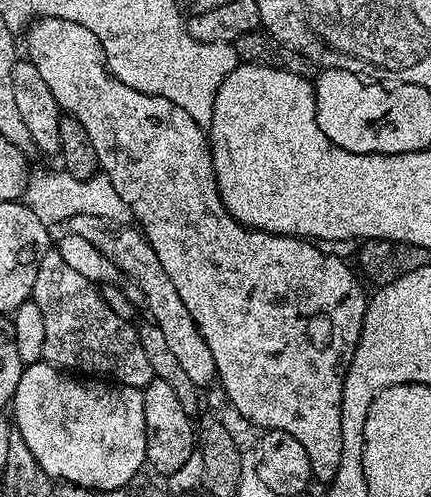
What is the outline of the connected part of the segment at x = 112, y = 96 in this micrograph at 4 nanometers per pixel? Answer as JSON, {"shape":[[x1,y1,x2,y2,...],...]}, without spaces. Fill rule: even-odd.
{"shape":[[43,16,35,19,26,29,24,39,26,39,25,55,32,62,32,66,40,70,40,75,43,76,48,90,52,90,52,98,56,98,58,107,63,113,75,116,80,126,88,130,88,138,92,138,92,146,98,155,99,169,109,178,112,186,116,186,116,194,120,194,120,198,130,209,131,217,135,221,138,219,137,227,152,246,152,250,156,250,156,258,160,258,160,266,164,266,164,274,172,278,176,286,176,294,180,294,184,306,188,306,188,314,192,314,204,342,208,342,208,348,212,350,218,370,217,377,219,383,222,382,220,388,228,404,231,404,248,423,255,424,256,427,262,428,261,430,284,430,292,434,292,438,296,438,300,446,304,446,304,451,308,453,315,481,337,481,342,457,342,391,346,381,346,371,354,357,358,339,362,336,362,323,368,303,367,293,362,293,362,288,358,285,359,277,355,269,353,267,350,269,346,265,349,263,341,256,325,256,321,247,309,239,297,236,274,236,270,232,255,232,241,224,236,218,232,218,232,214,220,198,220,190,214,173,214,159,210,153,210,142,204,129,183,108,168,102,168,98,132,90,132,86,128,86,113,75,106,63,106,55,96,34,92,34,88,26,80,26,64,18]]}

